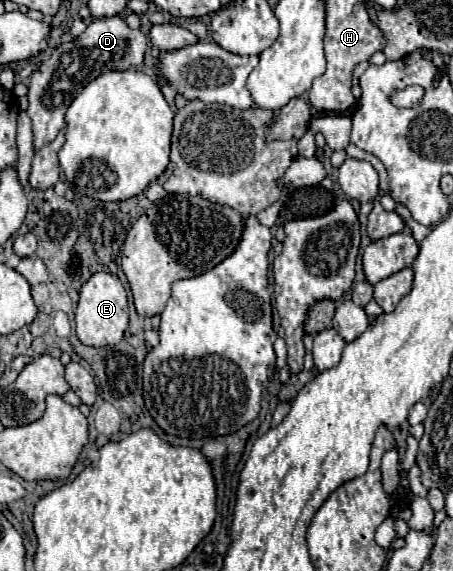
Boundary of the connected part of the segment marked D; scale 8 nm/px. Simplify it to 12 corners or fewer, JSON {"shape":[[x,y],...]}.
{"shape":[[93,20],[29,78],[35,148],[65,128],[85,84],[141,66],[147,36]]}

